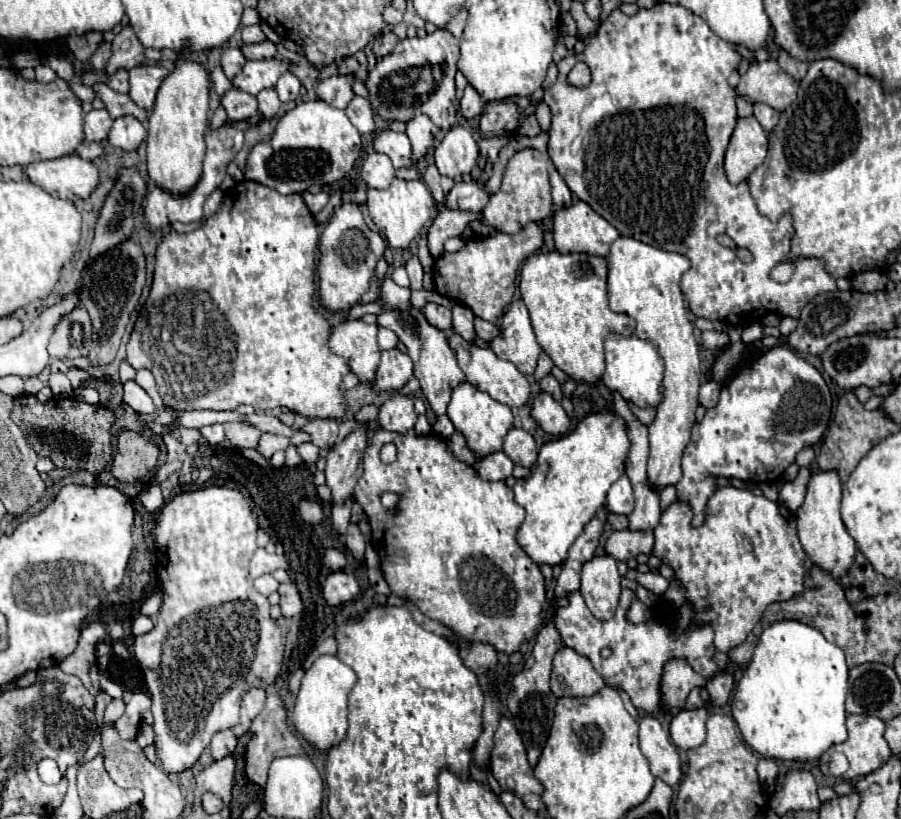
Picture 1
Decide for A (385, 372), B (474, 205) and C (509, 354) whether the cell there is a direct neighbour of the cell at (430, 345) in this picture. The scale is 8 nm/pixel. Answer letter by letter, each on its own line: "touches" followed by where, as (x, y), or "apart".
A: touches (411, 362)
B: apart
C: apart

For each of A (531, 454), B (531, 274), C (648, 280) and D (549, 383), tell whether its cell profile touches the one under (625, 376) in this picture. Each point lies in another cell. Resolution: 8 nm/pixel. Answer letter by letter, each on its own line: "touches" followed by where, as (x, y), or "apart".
A: apart
B: touches (604, 349)
C: touches (663, 363)
D: apart

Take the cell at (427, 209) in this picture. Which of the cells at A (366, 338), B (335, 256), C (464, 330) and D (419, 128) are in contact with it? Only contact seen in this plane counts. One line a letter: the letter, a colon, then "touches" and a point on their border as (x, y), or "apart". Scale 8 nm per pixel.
A: apart
B: touches (384, 238)
C: apart
D: apart

